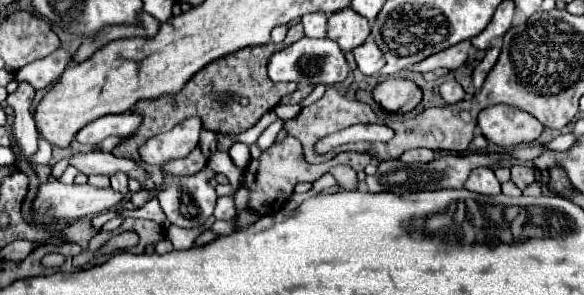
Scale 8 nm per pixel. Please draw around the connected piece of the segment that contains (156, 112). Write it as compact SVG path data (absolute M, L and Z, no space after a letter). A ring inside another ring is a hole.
M300 23L292 25L288 29L288 37L274 45L260 45L260 47L244 47L236 53L230 53L210 65L206 65L202 71L198 71L198 75L194 75L194 79L190 79L190 83L186 83L186 87L176 93L176 95L164 95L160 99L150 99L150 101L140 101L134 107L134 113L142 115L142 123L136 129L134 135L126 137L122 143L118 143L112 153L116 157L126 157L132 161L140 161L140 145L146 143L152 135L170 131L174 125L182 123L186 117L200 117L204 129L212 131L212 133L222 133L222 135L240 135L242 131L250 129L266 111L274 109L278 105L278 101L292 93L296 89L296 83L274 83L270 81L268 73L266 73L266 63L272 57L272 53L292 45L294 41L298 41L304 35L304 27ZM220 95L230 95L230 97L248 97L250 103L246 107L242 107L240 103L234 103L234 99L222 101Z

